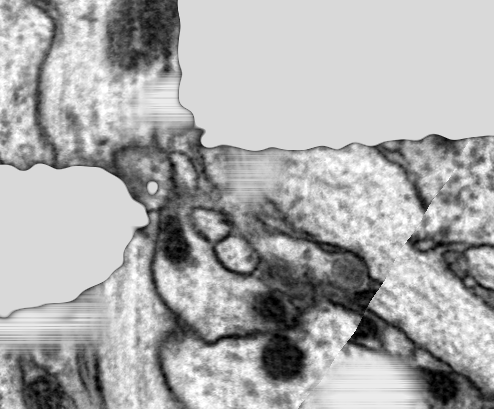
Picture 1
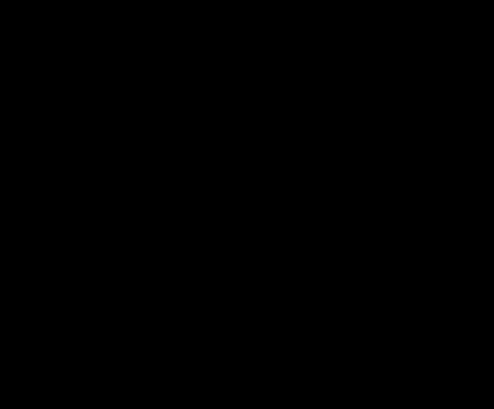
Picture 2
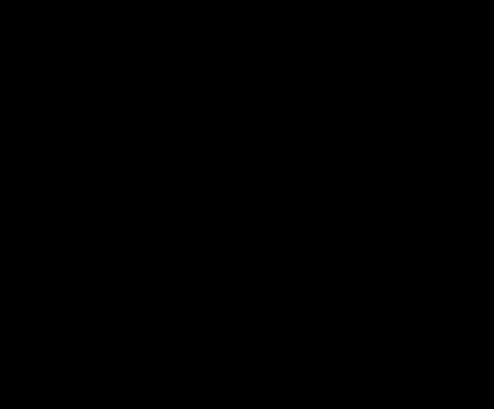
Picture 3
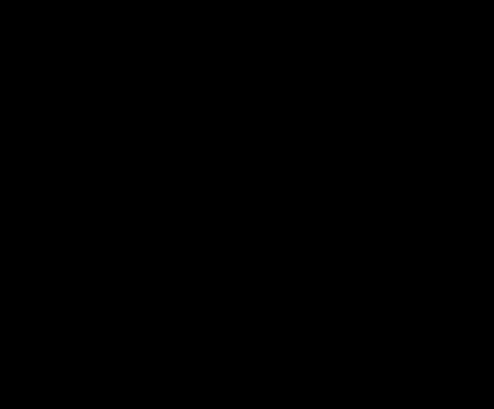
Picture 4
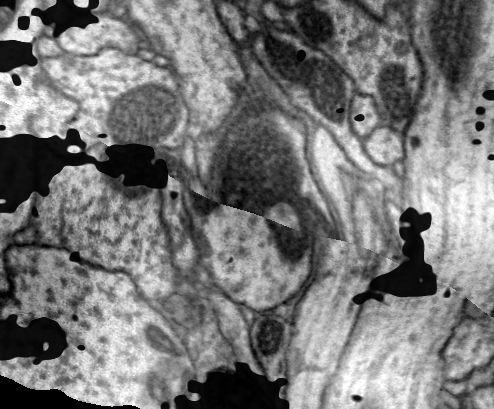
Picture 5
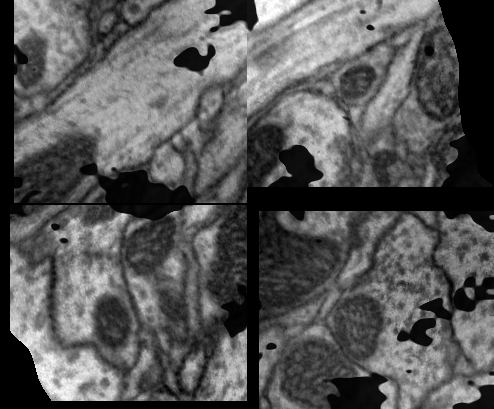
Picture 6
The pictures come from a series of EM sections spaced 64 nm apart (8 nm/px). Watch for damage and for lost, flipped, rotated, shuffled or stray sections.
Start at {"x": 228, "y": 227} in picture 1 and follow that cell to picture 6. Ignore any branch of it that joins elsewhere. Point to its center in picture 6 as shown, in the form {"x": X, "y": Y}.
{"x": 166, "y": 166}

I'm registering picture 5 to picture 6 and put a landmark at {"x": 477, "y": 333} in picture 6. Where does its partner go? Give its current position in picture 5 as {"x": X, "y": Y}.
{"x": 40, "y": 262}

